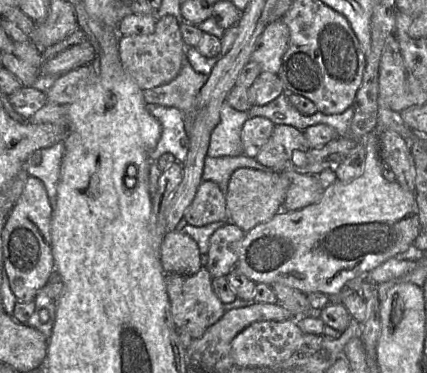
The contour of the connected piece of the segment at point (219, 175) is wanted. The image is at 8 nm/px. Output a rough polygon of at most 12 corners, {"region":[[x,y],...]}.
{"region":[[244,154],[206,156],[202,180],[217,183],[225,193],[231,175],[241,168],[267,172]]}

